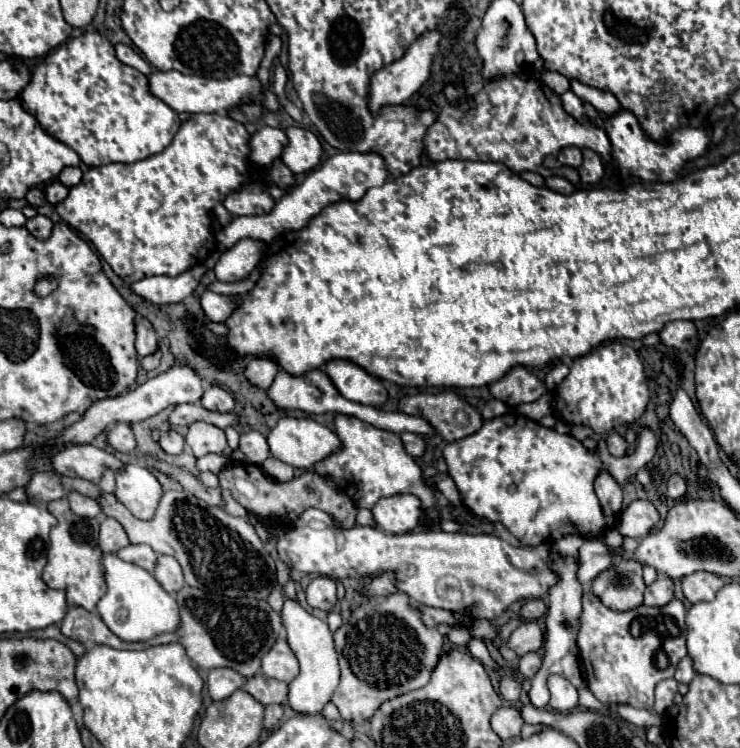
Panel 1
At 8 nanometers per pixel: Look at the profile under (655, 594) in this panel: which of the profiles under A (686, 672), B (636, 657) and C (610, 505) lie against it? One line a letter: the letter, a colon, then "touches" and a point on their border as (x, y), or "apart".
A: apart
B: touches (657, 606)
C: apart

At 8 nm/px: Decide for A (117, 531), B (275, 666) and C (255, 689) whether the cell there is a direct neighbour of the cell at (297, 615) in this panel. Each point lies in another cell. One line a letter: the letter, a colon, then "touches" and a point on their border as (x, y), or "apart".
A: apart
B: touches (294, 656)
C: touches (287, 695)

